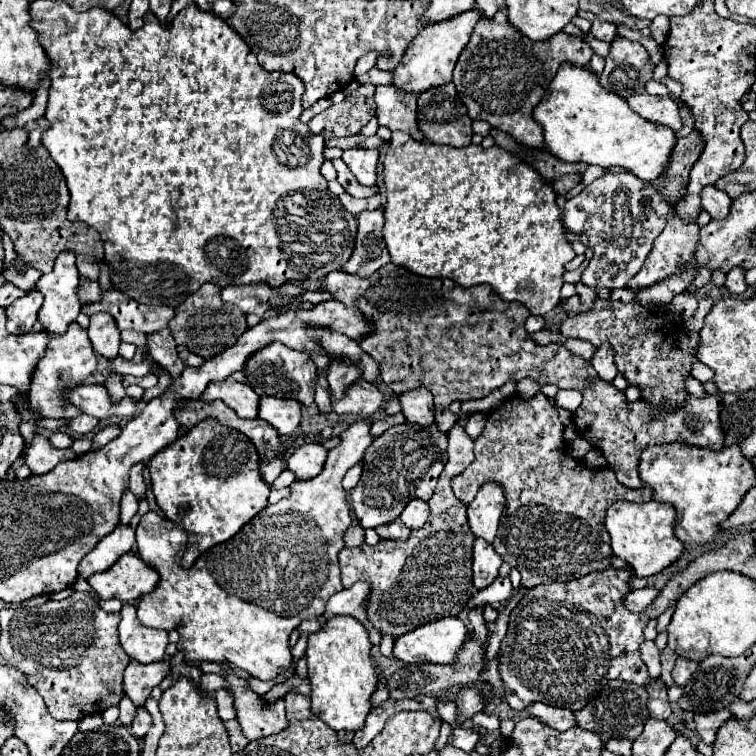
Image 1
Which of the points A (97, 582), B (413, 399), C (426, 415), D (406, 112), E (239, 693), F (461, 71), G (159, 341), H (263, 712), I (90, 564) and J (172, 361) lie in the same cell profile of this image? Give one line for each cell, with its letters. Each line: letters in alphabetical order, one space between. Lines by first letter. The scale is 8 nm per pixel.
A
B C
D
E H
F
G J
I

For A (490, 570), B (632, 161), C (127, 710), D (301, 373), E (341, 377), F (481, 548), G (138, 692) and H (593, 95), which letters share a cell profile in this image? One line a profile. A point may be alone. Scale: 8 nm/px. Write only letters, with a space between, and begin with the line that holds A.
A F
B H
C
D
E
G

